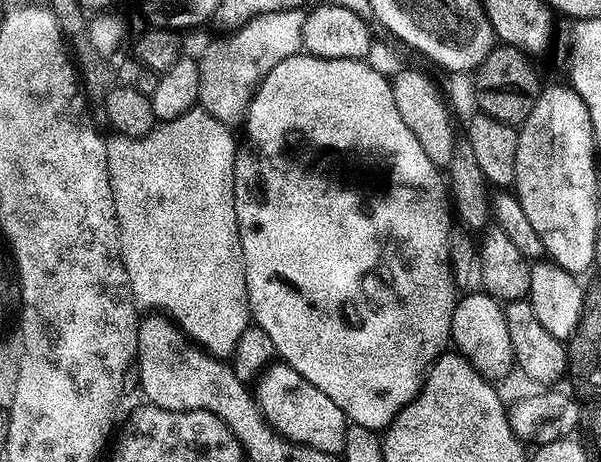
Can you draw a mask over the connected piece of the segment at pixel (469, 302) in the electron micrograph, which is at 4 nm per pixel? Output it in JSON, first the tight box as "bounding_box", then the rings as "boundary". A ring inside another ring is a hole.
{"bounding_box":[450,292,514,383],"boundary":[[[465,292],[457,300],[456,310],[452,316],[450,341],[460,356],[465,357],[488,381],[499,383],[514,368],[510,331],[506,328],[504,305],[486,292]]]}

